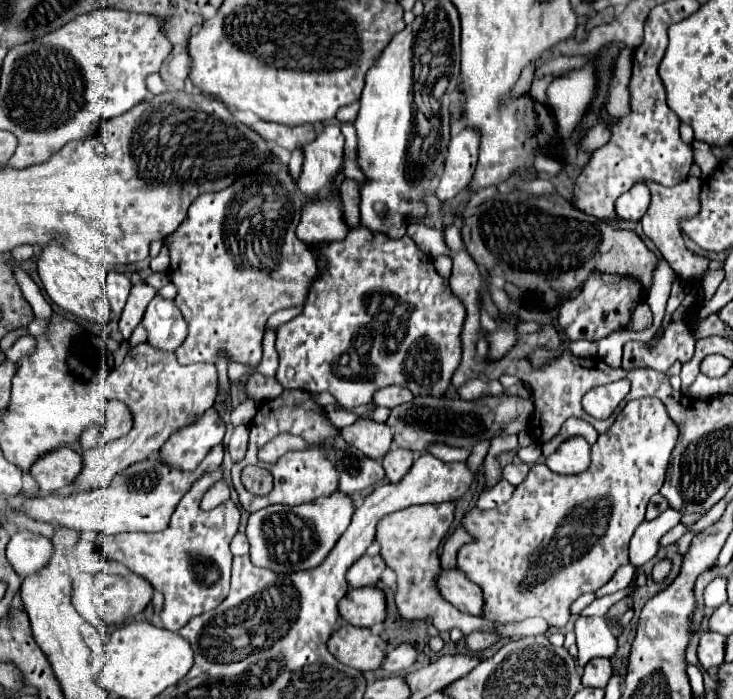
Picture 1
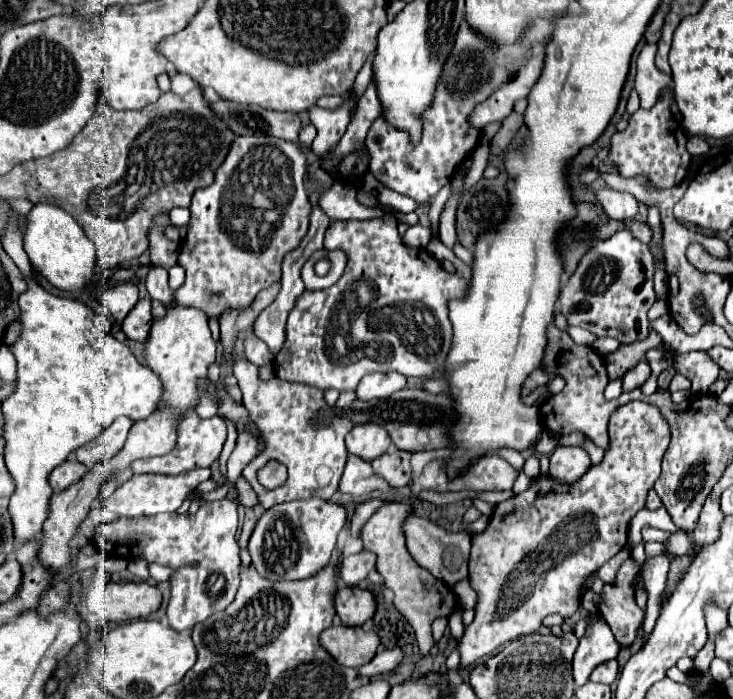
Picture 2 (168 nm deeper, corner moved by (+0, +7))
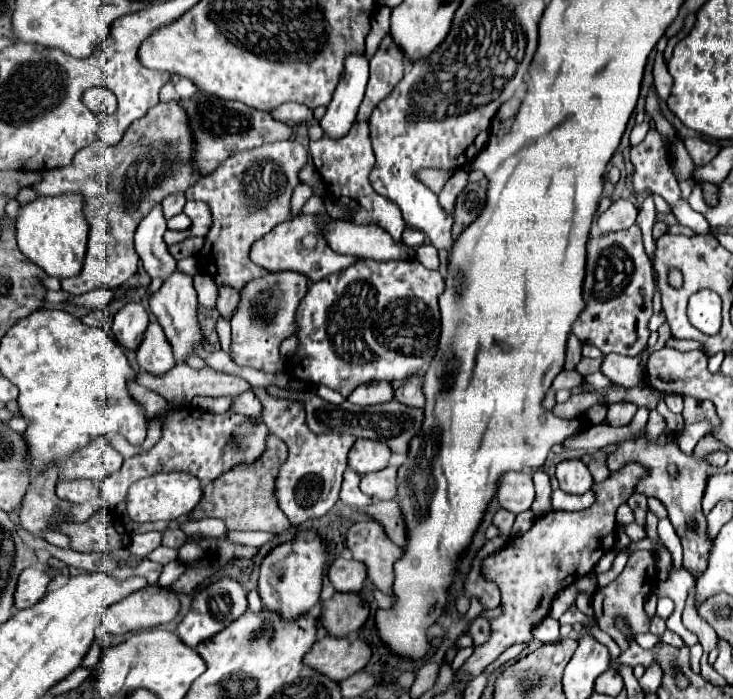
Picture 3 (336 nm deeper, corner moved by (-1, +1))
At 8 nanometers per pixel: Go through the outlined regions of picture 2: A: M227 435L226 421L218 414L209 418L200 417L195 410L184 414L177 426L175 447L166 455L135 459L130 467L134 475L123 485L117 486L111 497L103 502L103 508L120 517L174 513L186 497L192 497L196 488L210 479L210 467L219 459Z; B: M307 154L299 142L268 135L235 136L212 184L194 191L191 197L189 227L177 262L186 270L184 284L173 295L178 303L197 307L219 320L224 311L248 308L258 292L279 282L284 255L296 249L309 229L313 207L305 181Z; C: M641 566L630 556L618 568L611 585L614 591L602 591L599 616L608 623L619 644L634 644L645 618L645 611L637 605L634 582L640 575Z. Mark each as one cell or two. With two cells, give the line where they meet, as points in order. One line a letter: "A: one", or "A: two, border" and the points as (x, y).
A: two, border (209, 468), (201, 467), (177, 474), (152, 472), (134, 474)
B: one
C: one

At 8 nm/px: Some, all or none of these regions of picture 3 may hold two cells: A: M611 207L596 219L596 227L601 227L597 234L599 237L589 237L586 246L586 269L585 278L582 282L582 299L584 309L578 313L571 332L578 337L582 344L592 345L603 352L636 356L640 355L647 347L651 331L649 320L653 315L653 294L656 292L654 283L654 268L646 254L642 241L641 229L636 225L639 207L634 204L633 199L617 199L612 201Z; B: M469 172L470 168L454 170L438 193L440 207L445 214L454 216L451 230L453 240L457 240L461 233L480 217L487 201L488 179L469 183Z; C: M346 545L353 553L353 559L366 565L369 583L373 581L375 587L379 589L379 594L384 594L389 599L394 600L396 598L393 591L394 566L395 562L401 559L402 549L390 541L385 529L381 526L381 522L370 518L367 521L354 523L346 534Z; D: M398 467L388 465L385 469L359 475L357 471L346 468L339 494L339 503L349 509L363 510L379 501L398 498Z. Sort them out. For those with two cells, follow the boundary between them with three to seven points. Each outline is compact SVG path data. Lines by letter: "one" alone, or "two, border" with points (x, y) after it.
A: two, border (635, 224), (621, 230), (599, 233)
B: two, border (468, 182), (456, 197), (453, 210), (454, 215)
C: one
D: two, border (362, 476), (359, 482), (360, 490), (376, 501)

